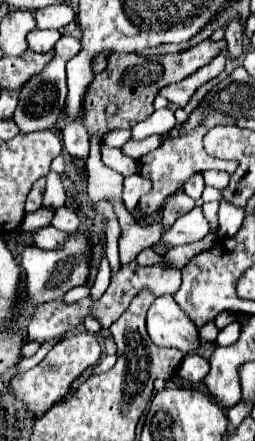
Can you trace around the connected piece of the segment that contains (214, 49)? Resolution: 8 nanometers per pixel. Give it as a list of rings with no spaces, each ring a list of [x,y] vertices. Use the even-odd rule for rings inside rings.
[[[203,41],[183,53],[175,55],[161,55],[155,57],[151,63],[145,67],[135,67],[135,55],[129,53],[111,53],[107,57],[107,67],[105,71],[97,73],[95,79],[89,83],[85,99],[83,99],[83,113],[81,113],[81,123],[85,127],[113,127],[113,129],[131,129],[135,123],[145,121],[153,111],[153,101],[159,93],[161,87],[183,81],[185,77],[193,75],[197,69],[207,65],[213,57],[219,55],[223,49],[223,41],[213,43],[213,41]],[[115,103],[117,113],[107,115],[105,109]]]

